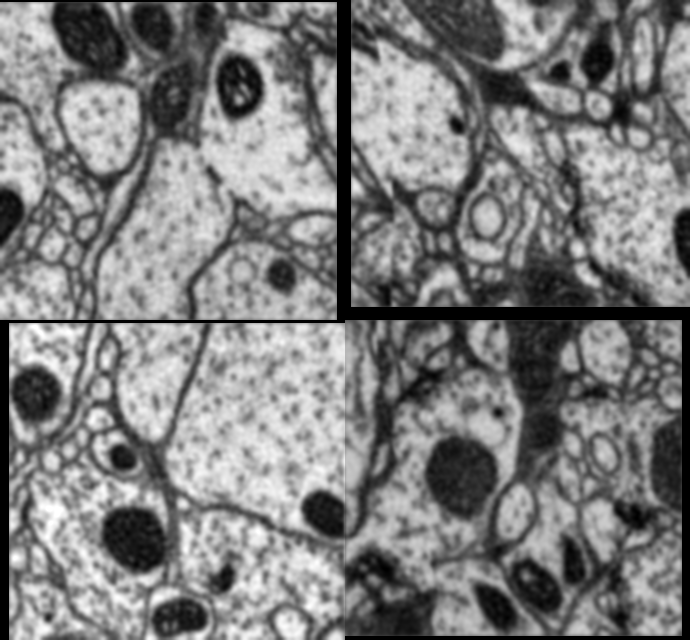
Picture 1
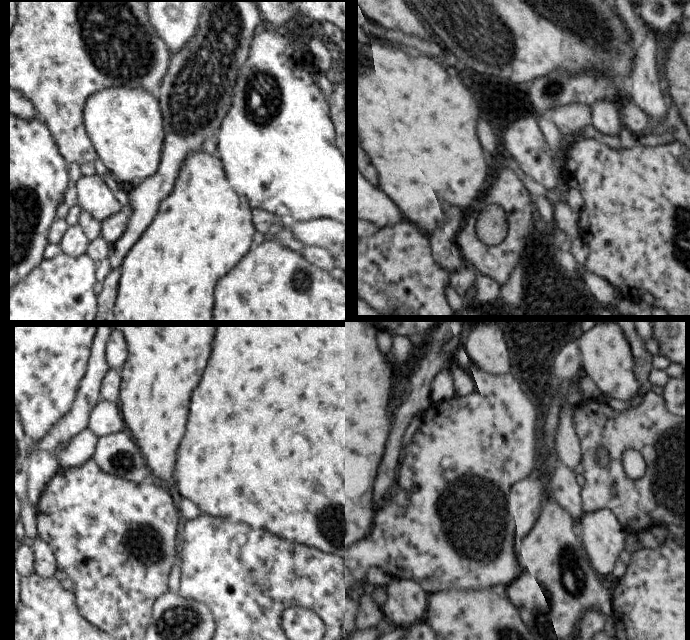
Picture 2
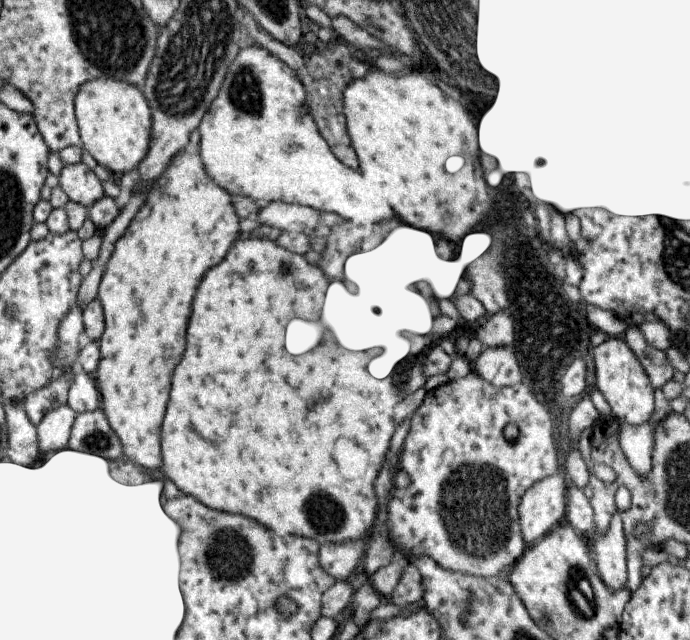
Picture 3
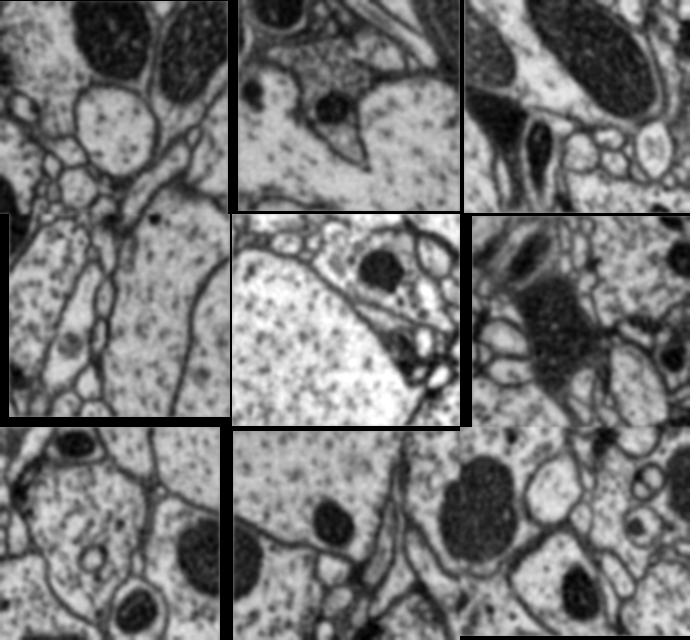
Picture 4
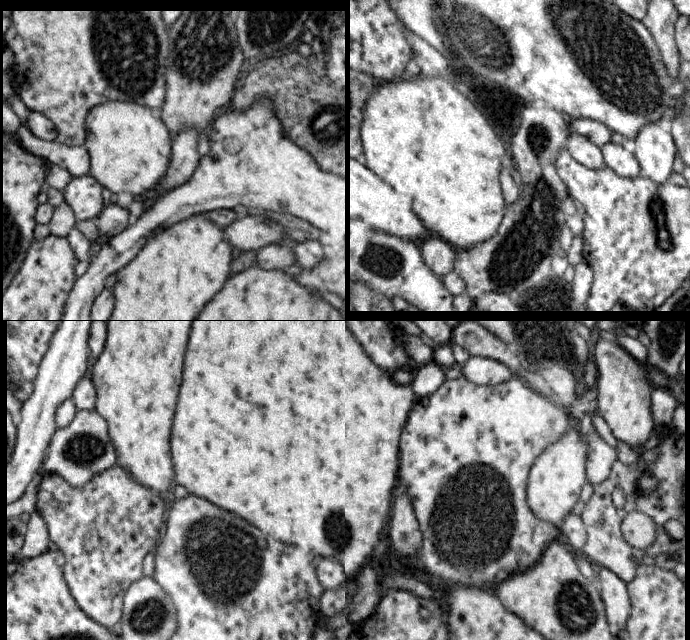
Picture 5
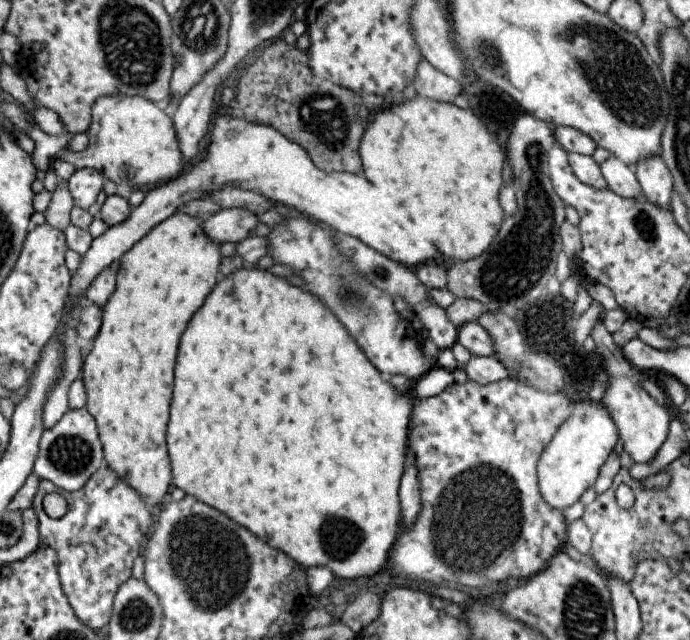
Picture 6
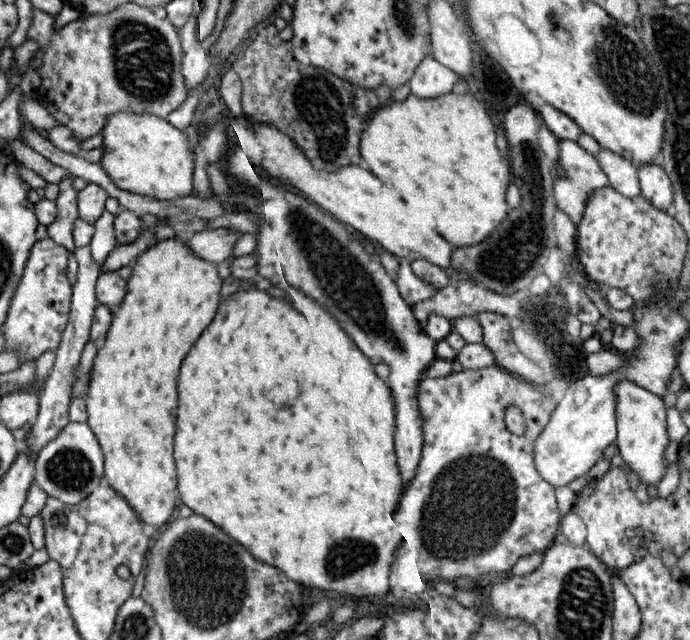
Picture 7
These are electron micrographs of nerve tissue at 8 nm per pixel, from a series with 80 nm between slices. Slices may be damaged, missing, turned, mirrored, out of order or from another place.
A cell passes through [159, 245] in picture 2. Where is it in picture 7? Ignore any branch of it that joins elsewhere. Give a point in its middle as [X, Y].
[130, 397]

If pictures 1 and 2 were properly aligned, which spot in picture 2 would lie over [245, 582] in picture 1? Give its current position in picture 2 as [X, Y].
[254, 587]

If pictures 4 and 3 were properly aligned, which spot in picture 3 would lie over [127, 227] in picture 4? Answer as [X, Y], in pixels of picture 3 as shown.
[118, 237]

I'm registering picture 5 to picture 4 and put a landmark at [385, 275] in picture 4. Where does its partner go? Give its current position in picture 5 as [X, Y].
[387, 266]

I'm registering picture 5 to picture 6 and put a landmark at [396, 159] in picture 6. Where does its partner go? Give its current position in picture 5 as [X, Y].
[400, 149]

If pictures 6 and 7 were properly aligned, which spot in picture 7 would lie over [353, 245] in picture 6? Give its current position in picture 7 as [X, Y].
[348, 231]

